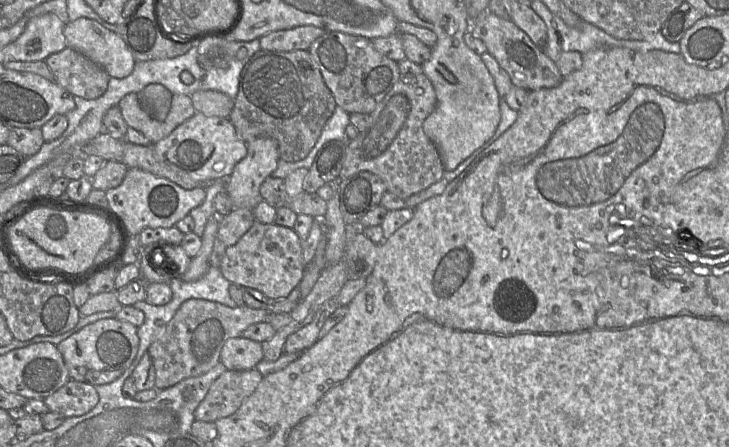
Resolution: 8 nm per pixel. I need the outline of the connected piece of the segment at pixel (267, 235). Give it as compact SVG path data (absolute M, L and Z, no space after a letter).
M255 221L234 245L226 247L219 269L233 284L259 290L272 301L283 299L302 280L302 243L293 228Z

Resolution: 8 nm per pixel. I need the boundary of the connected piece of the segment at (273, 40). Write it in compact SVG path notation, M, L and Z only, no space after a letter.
M312 25L267 33L259 38L262 50L295 51L308 50L311 44L325 34L326 30Z

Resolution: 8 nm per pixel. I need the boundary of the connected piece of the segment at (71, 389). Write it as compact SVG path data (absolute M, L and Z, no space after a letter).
M70 379L43 402L48 411L68 418L88 413L97 405L98 400L99 396L93 385Z

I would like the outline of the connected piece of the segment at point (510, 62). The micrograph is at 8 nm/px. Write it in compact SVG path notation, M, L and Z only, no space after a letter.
M487 11L471 25L472 34L486 46L487 52L496 59L510 77L512 85L527 91L552 88L563 79L556 64L542 49L535 45L529 36L513 23Z

